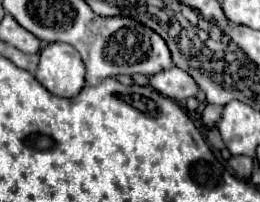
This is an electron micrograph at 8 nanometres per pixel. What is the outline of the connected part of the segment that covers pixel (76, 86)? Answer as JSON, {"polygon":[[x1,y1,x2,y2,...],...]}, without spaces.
{"polygon":[[50,43,40,51,36,79,58,97,76,97,86,85,86,69,72,45]]}

